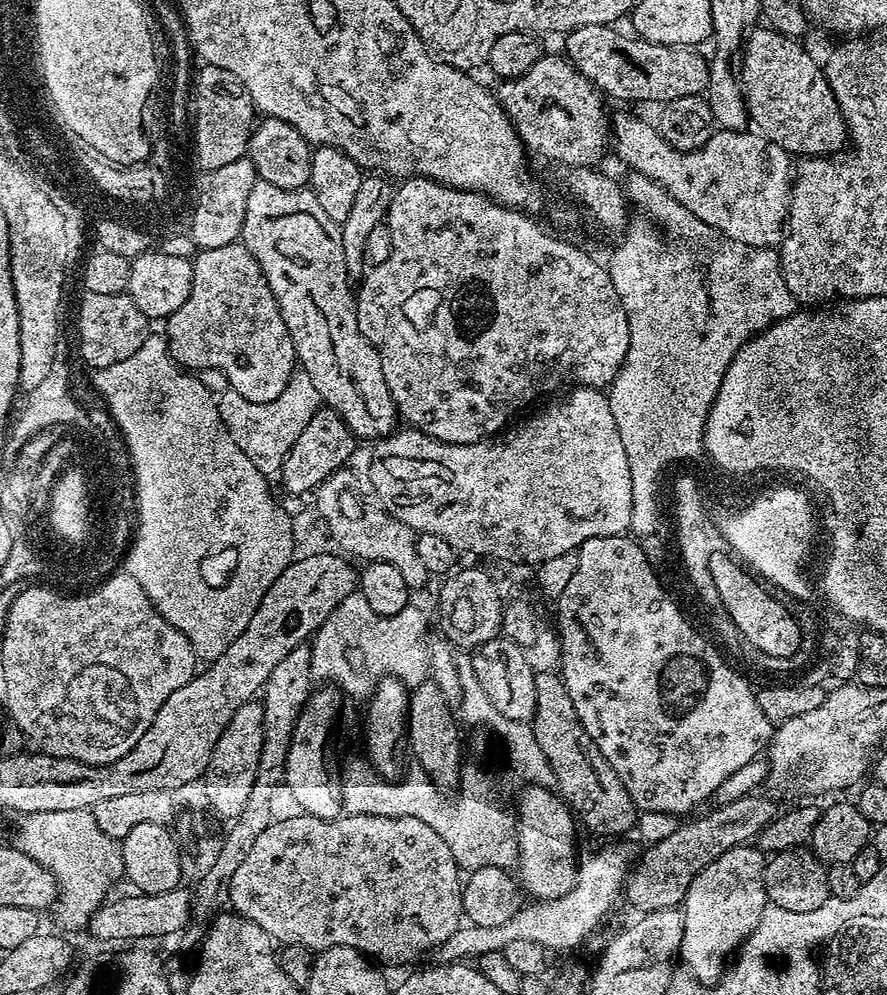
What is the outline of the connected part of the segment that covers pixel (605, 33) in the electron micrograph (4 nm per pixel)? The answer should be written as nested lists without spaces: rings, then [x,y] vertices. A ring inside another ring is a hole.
[[[595,24],[594,26],[582,26],[567,33],[563,51],[566,58],[576,67],[584,77],[596,88],[600,89],[605,97],[613,96],[616,100],[649,100],[652,104],[667,106],[673,100],[681,100],[687,96],[699,97],[707,89],[709,61],[699,56],[695,47],[674,48],[662,46],[654,42],[646,42],[635,35],[623,36],[611,24]]]

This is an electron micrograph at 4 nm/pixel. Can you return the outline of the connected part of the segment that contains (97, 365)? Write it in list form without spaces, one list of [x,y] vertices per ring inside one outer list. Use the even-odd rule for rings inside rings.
[[[84,292],[80,300],[80,313],[75,313],[76,332],[80,335],[80,356],[92,367],[99,370],[114,366],[124,358],[130,358],[150,335],[150,320],[135,305],[128,294],[94,294]]]

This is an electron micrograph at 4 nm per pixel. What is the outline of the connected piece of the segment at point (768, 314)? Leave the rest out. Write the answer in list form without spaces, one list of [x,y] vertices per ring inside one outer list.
[[[640,173],[628,175],[624,189],[629,201],[664,226],[666,235],[673,236],[692,248],[693,252],[683,259],[666,262],[660,254],[653,256],[656,252],[654,247],[642,244],[632,234],[617,246],[612,254],[614,260],[606,264],[610,280],[626,311],[627,328],[630,330],[630,346],[624,366],[607,389],[606,399],[610,414],[614,414],[614,426],[618,426],[618,438],[622,438],[622,446],[626,446],[626,458],[630,462],[630,518],[638,535],[652,532],[656,516],[662,510],[662,504],[656,501],[660,475],[671,464],[679,460],[692,460],[704,452],[704,427],[712,403],[740,347],[753,336],[766,331],[777,320],[792,315],[797,311],[798,301],[794,294],[790,294],[784,275],[780,273],[780,254],[776,248],[755,248],[731,240],[728,236],[719,236],[710,226],[694,218],[690,210],[677,204],[659,184],[652,183]]]

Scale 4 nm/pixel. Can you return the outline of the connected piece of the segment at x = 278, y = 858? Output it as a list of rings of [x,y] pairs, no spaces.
[[[295,814],[296,816],[288,816],[285,820],[277,819],[268,829],[263,830],[262,834],[255,839],[254,846],[251,847],[250,854],[243,859],[242,866],[234,871],[234,876],[228,881],[228,902],[231,911],[238,916],[245,916],[250,922],[254,922],[258,926],[262,926],[262,930],[266,930],[266,934],[270,934],[273,941],[277,945],[283,946],[285,944],[297,944],[303,948],[311,948],[313,950],[323,950],[326,948],[333,948],[334,946],[346,946],[358,950],[365,957],[371,958],[373,961],[381,960],[384,964],[408,964],[411,960],[419,958],[423,952],[431,953],[433,950],[440,947],[442,942],[446,942],[446,938],[450,938],[450,934],[454,934],[462,926],[462,921],[465,919],[464,915],[464,884],[462,877],[462,869],[456,864],[454,854],[450,850],[450,846],[446,846],[446,842],[442,842],[442,834],[438,834],[438,830],[430,830],[430,826],[426,826],[426,822],[422,822],[416,818],[386,818],[385,816],[349,816],[347,814],[341,815],[334,820],[323,820],[322,818],[314,818],[307,814]]]

